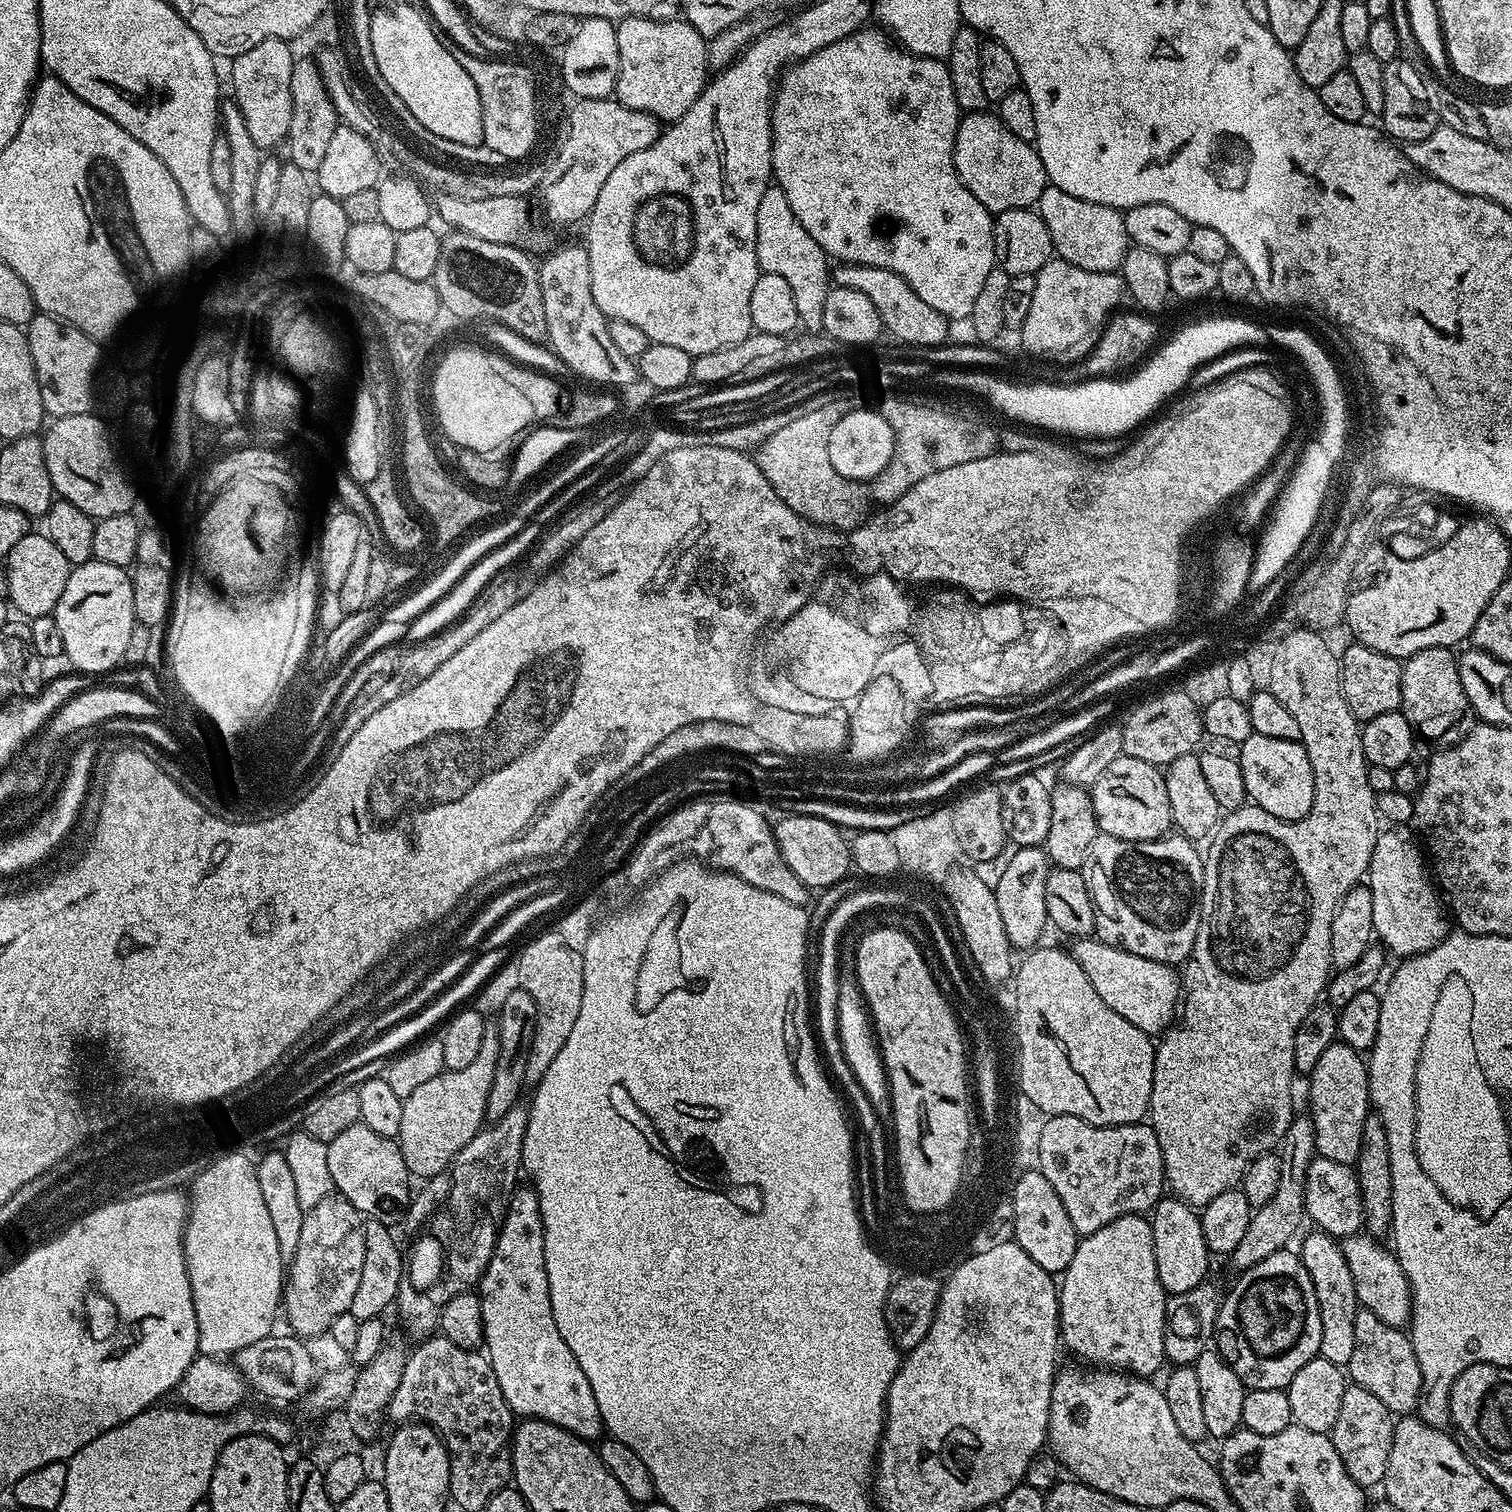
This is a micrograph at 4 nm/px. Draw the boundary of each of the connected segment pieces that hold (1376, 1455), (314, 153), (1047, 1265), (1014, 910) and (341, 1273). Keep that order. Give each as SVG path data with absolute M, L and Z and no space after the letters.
M1354 1383L1345 1387L1342 1406L1338 1409L1338 1422L1334 1422L1330 1435L1334 1450L1338 1450L1338 1458L1342 1458L1342 1466L1346 1466L1346 1474L1350 1474L1350 1478L1354 1478L1354 1482L1365 1490L1371 1490L1383 1481L1386 1462L1390 1462L1393 1427L1393 1413L1382 1406L1370 1390Z
M297 58L294 70L290 70L290 130L286 141L287 159L304 172L315 174L318 166L322 166L324 155L338 127L338 117L334 110L334 102L330 102L330 94L322 82L322 74L318 70L315 59Z
M1039 1170L1024 1172L1016 1180L1016 1185L1011 1185L1012 1208L1010 1204L1011 1235L1014 1242L1042 1270L1053 1274L1062 1274L1070 1266L1070 1258L1074 1258L1074 1250L1078 1237L1074 1226L1070 1222L1070 1214L1066 1214L1066 1206L1062 1206L1062 1198L1058 1198L1054 1186L1046 1182L1046 1178Z
M1043 847L1016 848L1008 865L994 880L998 911L1002 914L1002 926L1006 926L1006 938L1010 938L1013 949L1031 950L1041 943L1040 935L1044 927L1049 927L1046 910L1046 884L1050 871L1050 861Z
M331 1194L307 1209L302 1222L302 1235L298 1250L286 1268L284 1295L282 1297L282 1316L288 1319L293 1333L301 1338L324 1336L328 1327L338 1318L338 1314L350 1312L350 1302L354 1302L354 1293L358 1291L358 1281L362 1278L362 1254L366 1254L364 1241L365 1217L344 1196Z

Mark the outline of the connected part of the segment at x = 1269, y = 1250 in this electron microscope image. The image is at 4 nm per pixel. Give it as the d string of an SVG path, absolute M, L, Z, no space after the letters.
M1293 1117L1287 1134L1280 1144L1281 1178L1278 1181L1274 1198L1261 1208L1255 1209L1250 1218L1250 1226L1246 1226L1246 1234L1242 1242L1230 1253L1230 1261L1236 1270L1243 1270L1262 1262L1275 1252L1285 1251L1289 1247L1289 1240L1295 1234L1301 1222L1304 1222L1305 1208L1305 1180L1306 1170L1315 1156L1316 1132L1313 1130L1311 1117Z

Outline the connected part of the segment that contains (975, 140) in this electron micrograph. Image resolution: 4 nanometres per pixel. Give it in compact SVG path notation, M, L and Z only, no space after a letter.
M988 110L967 113L961 119L954 142L954 166L966 190L993 214L1039 205L1042 190L1049 187L1048 175L1035 147L1010 134L999 116Z

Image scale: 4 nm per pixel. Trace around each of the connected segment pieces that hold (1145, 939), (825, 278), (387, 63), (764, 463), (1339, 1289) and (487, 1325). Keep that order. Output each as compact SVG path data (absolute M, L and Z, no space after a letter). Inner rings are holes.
M1097 834L1094 842L1088 848L1086 862L1082 869L1085 884L1096 911L1095 935L1102 942L1106 942L1110 946L1118 946L1130 954L1138 954L1142 958L1150 958L1154 962L1162 962L1163 964L1183 965L1191 957L1194 938L1198 934L1198 926L1200 925L1200 888L1204 885L1204 862L1201 849L1199 852L1196 848L1199 847L1193 841L1179 834L1169 834L1158 840L1123 840L1122 838Z
M769 186L758 202L758 230L756 231L756 257L761 272L778 274L794 294L794 307L798 310L800 328L805 333L824 332L826 294L830 287L830 257L806 234L802 222L790 210L786 194L775 186Z
M380 2L372 9L370 45L373 46L379 79L402 98L410 113L427 130L451 142L479 148L484 142L484 131L478 86L474 86L474 78L458 66L458 58L450 54L447 43L438 35L429 17L415 6Z
M817 410L793 420L768 437L757 448L754 456L763 476L774 486L775 493L800 517L820 527L851 532L862 522L862 512L868 504L868 497L880 503L880 506L887 506L904 496L922 480L920 460L924 460L924 456L900 456L900 428L897 428L894 431L894 454L883 473L868 483L851 481L844 486L844 482L834 478L834 468L830 464L825 447L822 447L827 433L827 427L824 424L822 426L822 419L824 412ZM840 488L842 498L836 498L840 496Z
M1312 1230L1298 1247L1298 1255L1310 1274L1310 1282L1314 1282L1314 1294L1318 1298L1318 1310L1322 1314L1320 1355L1330 1362L1347 1366L1350 1354L1354 1354L1354 1318L1358 1311L1358 1301L1354 1274L1350 1274L1346 1258L1342 1258L1340 1240L1335 1236L1327 1236L1325 1232Z
M517 1187L507 1201L498 1224L492 1257L480 1278L478 1295L482 1306L483 1347L486 1349L488 1361L492 1363L494 1378L498 1378L502 1398L506 1398L512 1413L529 1420L545 1420L574 1434L580 1440L599 1441L605 1427L602 1410L598 1410L598 1398L594 1398L594 1390L590 1390L590 1382L586 1374L582 1374L578 1358L574 1358L570 1346L566 1346L566 1341L562 1334L558 1334L558 1326L554 1322L544 1257L544 1227L535 1188Z

